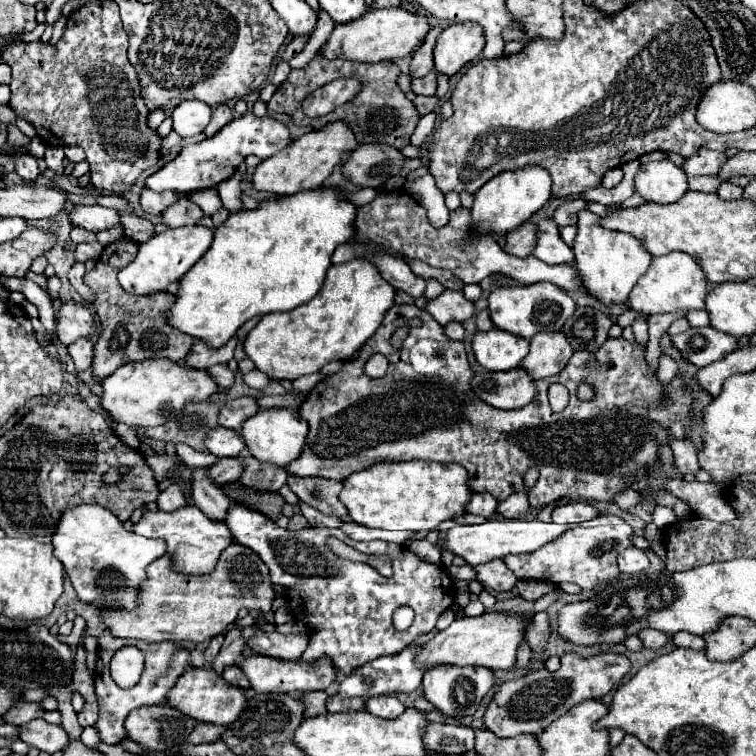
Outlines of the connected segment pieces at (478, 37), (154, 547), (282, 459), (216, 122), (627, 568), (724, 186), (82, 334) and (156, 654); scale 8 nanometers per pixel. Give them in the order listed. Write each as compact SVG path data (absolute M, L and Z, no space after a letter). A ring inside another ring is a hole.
M473 21L453 23L445 27L441 37L437 39L433 51L435 69L445 75L453 75L463 65L477 59L483 47L485 47L485 31L479 23Z
M77 505L65 511L65 517L61 517L53 537L53 547L83 603L99 609L127 611L137 607L147 565L167 551L167 543L163 539L147 539L127 531L123 523L101 505Z
M273 407L273 409L259 411L255 417L249 417L243 423L241 433L243 433L243 439L245 439L245 443L251 449L255 459L267 461L267 463L273 463L279 467L287 467L289 463L293 463L301 455L301 451L305 447L307 433L309 433L309 423L305 419L301 419L291 409Z
M217 105L215 111L213 111L213 117L211 117L211 123L205 127L205 135L207 135L207 137L215 135L221 127L225 127L227 123L231 123L233 119L235 119L235 113L233 113L231 107L227 107L227 105Z
M633 547L633 549L625 549L625 553L621 553L621 557L617 559L621 573L643 573L649 569L649 559L647 555Z
M721 183L717 195L719 195L721 199L739 199L739 197L743 195L743 187L733 185L733 183Z
M65 303L59 311L57 339L63 345L71 345L77 339L91 339L99 335L99 325L93 319L93 313L79 303Z
M103 631L99 635L99 659L97 659L97 669L95 669L95 693L97 693L97 701L99 701L99 721L95 723L95 727L101 735L101 741L109 743L109 745L121 743L125 739L125 719L133 709L143 707L143 705L165 705L169 689L173 689L173 685L177 683L177 677L181 677L181 673L185 673L185 669L189 665L189 657L191 657L191 653L173 641L147 643L147 641L139 641L139 639L113 637L109 631ZM125 645L135 645L145 653L145 669L135 687L117 689L117 683L109 675L109 661L113 657L113 653Z

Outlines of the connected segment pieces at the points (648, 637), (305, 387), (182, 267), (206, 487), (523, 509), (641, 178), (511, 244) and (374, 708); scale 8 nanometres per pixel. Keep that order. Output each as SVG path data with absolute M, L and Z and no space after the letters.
M641 629L639 631L639 639L643 641L643 647L649 647L649 649L659 649L667 643L669 635L657 631L657 629Z
M319 373L297 377L297 379L293 379L293 389L295 389L295 391L301 391L301 393L309 393L309 389L313 389L313 385L317 385L321 379L323 379L323 377L321 377Z
M189 225L189 227L177 227L167 229L147 243L139 245L137 257L119 271L119 283L127 293L133 295L151 295L165 291L171 283L177 283L211 247L213 231L203 225Z
M195 467L191 469L193 473L193 501L203 509L213 519L225 519L225 513L231 505L229 497L223 493L221 485L217 485L209 477L207 467Z
M527 489L513 493L509 499L499 503L499 515L507 517L507 519L525 519L529 515L529 501Z
M659 161L641 165L635 175L635 189L649 203L675 203L689 191L689 185L681 167Z
M525 221L521 229L515 229L507 237L507 245L503 247L507 253L513 253L517 257L527 257L537 245L537 223Z
M373 697L365 701L365 709L383 719L397 719L405 711L405 705L397 697Z

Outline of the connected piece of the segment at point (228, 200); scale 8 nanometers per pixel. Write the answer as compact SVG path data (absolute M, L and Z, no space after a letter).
M235 173L229 181L223 181L223 183L219 185L219 195L221 195L221 199L223 199L223 207L229 209L231 213L235 213L237 209L243 209L243 205L241 205L241 201L239 201L239 197L241 197L239 179L241 179L241 175Z

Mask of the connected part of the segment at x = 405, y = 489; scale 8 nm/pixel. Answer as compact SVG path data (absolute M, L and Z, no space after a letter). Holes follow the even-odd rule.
M401 461L401 463L377 463L377 465L371 465L367 469L363 469L361 473L353 473L349 475L345 481L343 481L343 491L341 491L341 501L345 503L345 507L349 509L349 515L353 521L365 525L365 527L379 527L379 529L397 529L397 531L433 531L437 529L437 525L441 525L443 521L447 519L453 519L453 517L459 517L459 515L465 515L465 505L469 503L469 499L473 497L473 491L469 489L469 475L467 475L467 469L461 467L461 465L443 465L443 463L429 463L429 461ZM391 493L397 495L397 499L391 497Z

